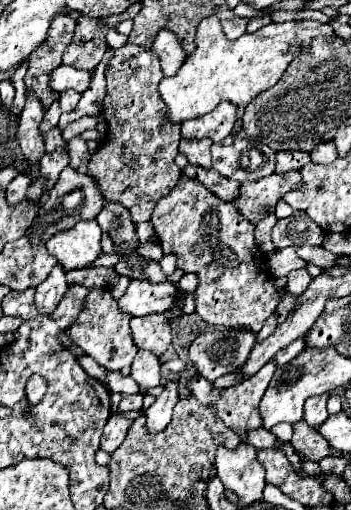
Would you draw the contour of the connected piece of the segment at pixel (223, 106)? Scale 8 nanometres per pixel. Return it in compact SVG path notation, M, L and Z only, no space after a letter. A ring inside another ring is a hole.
M224 101L204 117L182 123L182 139L208 137L214 143L228 137L236 125L236 105Z

